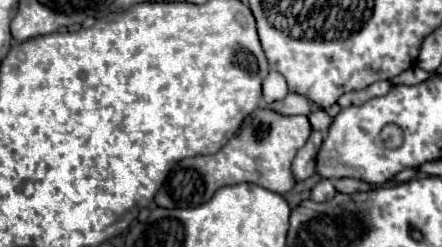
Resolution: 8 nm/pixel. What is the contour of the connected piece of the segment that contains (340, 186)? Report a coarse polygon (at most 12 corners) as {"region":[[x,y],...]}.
{"region":[[337,179],[339,193],[369,191],[371,185],[361,179]]}

